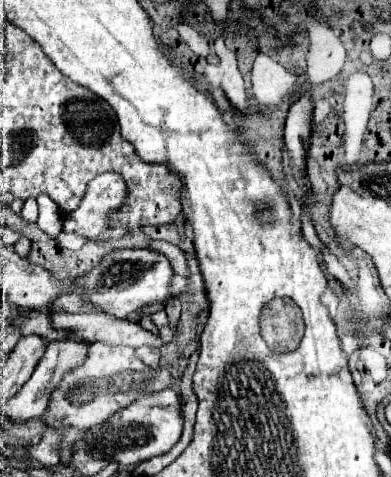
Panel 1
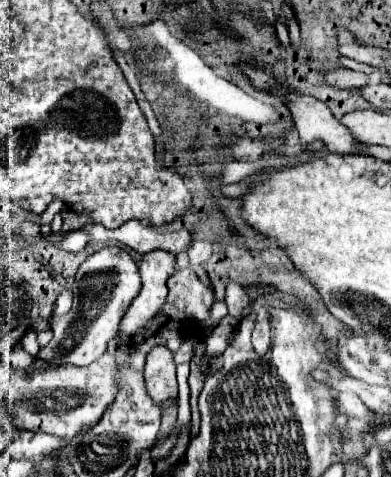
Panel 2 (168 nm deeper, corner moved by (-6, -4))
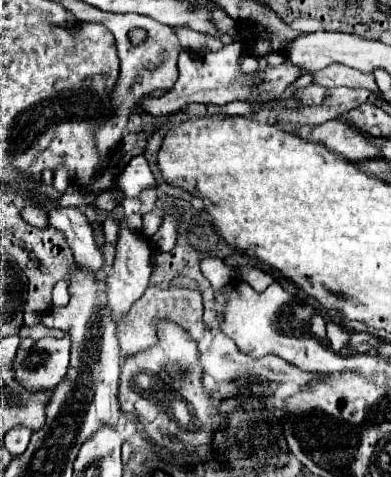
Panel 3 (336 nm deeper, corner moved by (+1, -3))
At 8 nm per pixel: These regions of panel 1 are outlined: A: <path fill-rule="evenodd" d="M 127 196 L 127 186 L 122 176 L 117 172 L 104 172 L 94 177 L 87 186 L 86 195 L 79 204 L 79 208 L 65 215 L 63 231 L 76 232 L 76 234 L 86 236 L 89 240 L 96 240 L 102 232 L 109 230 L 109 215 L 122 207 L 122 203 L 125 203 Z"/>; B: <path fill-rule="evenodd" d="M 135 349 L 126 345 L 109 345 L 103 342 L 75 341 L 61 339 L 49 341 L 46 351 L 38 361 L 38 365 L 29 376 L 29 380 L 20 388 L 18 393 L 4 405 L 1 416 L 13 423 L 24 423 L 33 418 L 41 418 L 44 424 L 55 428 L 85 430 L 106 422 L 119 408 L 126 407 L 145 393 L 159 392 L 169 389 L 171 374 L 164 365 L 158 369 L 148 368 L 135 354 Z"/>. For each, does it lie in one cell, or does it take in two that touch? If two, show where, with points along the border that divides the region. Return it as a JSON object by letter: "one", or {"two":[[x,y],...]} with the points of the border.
{"A":"one","B":{"two":[[91,343],[83,361],[69,371],[52,390],[48,399],[48,405],[41,417]]}}

